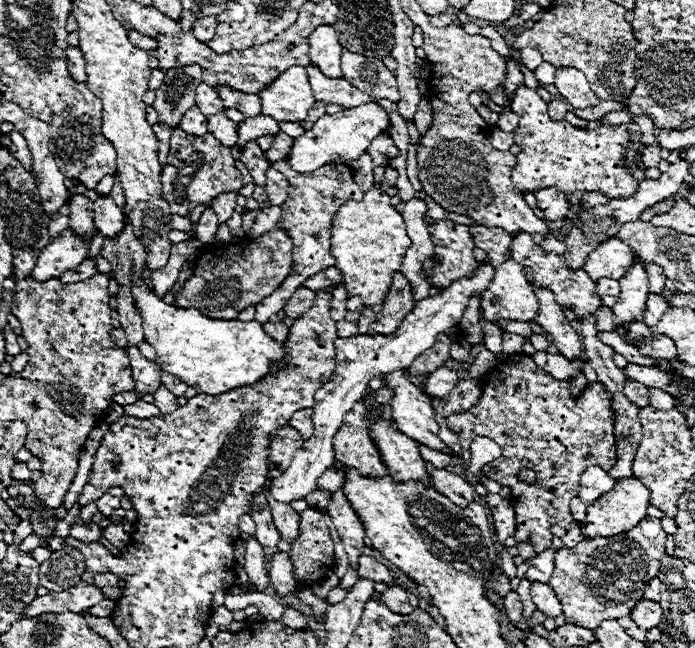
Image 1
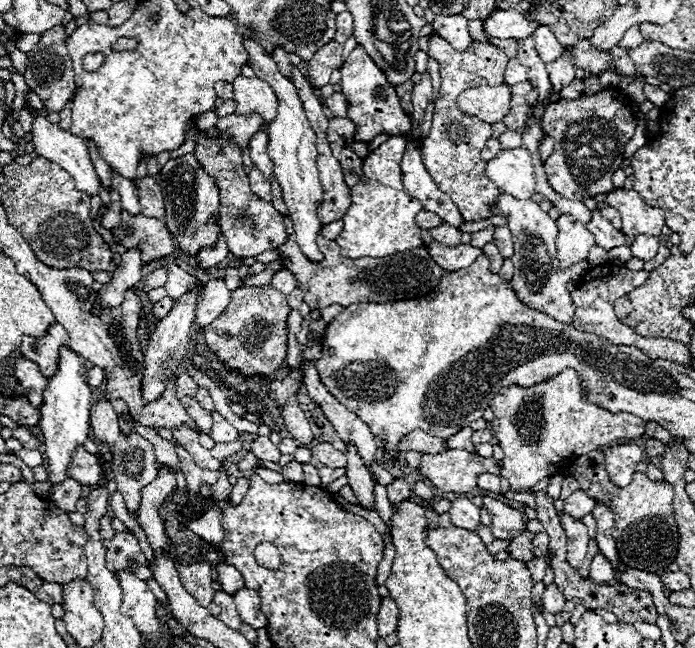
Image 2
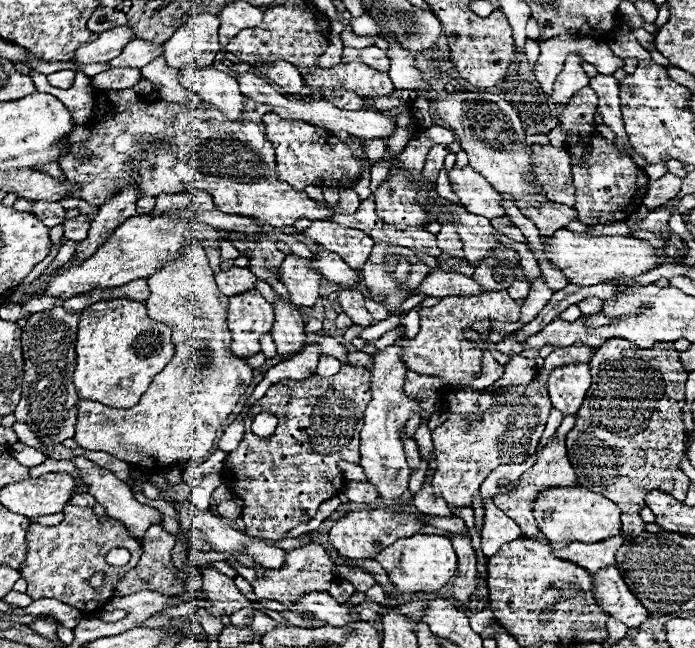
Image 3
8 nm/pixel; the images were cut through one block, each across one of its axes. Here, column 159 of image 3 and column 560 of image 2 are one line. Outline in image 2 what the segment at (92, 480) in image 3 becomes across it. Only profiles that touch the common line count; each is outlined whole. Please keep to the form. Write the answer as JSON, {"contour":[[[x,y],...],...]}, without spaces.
{"contour":[[[560,512],[558,518],[560,518],[560,524],[564,526],[564,532],[566,532],[566,538],[568,538],[568,556],[566,558],[572,566],[580,568],[584,558],[586,558],[586,548],[588,548],[588,542],[590,542],[588,530],[582,524],[582,520],[576,520],[566,512]]]}

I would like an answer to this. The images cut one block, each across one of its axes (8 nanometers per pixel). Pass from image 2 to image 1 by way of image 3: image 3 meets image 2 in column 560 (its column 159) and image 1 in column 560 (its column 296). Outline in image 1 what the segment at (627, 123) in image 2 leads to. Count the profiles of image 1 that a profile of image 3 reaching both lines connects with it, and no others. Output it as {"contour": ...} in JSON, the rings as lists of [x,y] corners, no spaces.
{"contour":[[[544,188],[544,190],[538,190],[536,194],[538,198],[538,208],[544,212],[544,218],[546,220],[564,220],[564,216],[568,214],[570,210],[570,204],[566,200],[566,194],[556,190],[556,188]]]}

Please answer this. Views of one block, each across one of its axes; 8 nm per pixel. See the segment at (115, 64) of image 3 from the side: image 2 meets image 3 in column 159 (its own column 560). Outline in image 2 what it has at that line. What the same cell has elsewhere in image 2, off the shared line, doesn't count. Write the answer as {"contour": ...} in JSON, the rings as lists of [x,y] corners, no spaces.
{"contour":[[[541,25],[534,32],[536,51],[545,64],[555,61],[564,51],[564,47],[558,42],[554,33],[548,26]]]}

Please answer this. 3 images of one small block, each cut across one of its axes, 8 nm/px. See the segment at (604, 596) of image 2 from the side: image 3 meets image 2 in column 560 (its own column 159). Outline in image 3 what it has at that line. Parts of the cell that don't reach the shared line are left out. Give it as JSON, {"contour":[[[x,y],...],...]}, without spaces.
{"contour":[[[154,524],[152,530],[148,530],[148,536],[144,538],[144,554],[142,554],[138,566],[128,570],[124,574],[124,578],[118,580],[118,584],[114,588],[114,596],[130,596],[130,594],[136,594],[136,592],[142,592],[142,590],[160,592],[164,596],[180,596],[186,588],[186,582],[176,578],[178,570],[170,562],[170,552],[174,548],[174,540],[176,538],[172,534],[168,534],[160,524]]]}

